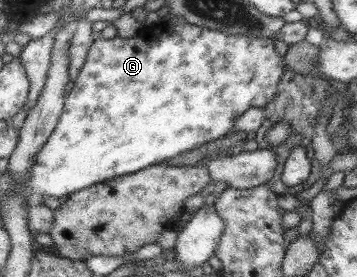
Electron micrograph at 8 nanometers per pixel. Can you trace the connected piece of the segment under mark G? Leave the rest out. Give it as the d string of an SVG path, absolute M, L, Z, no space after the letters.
M170 19L152 26L145 24L131 38L119 38L117 36L111 39L96 38L87 51L87 56L83 65L81 65L81 69L79 69L79 73L77 73L77 77L75 77L71 91L64 98L62 114L56 122L54 130L46 139L45 144L41 146L37 157L34 158L34 164L30 164L30 168L22 176L16 190L28 199L28 205L42 205L41 198L58 198L61 200L73 194L73 192L109 181L111 178L137 173L139 170L159 165L161 162L179 154L190 152L201 144L217 141L231 132L235 120L247 109L265 107L273 99L273 95L277 93L277 83L279 83L280 76L285 69L285 61L277 54L273 42L269 38L229 36L223 34L223 32L209 30L189 23L176 24Z

